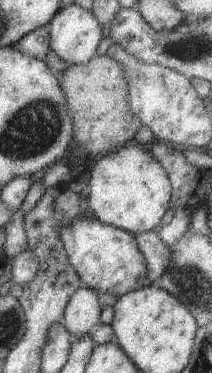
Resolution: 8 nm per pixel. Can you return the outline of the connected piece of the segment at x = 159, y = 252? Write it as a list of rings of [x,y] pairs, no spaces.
[[[157,230],[140,232],[140,234],[133,234],[133,236],[138,250],[144,258],[145,274],[150,282],[155,283],[162,276],[168,262],[170,262],[171,246],[166,246],[160,240]]]

